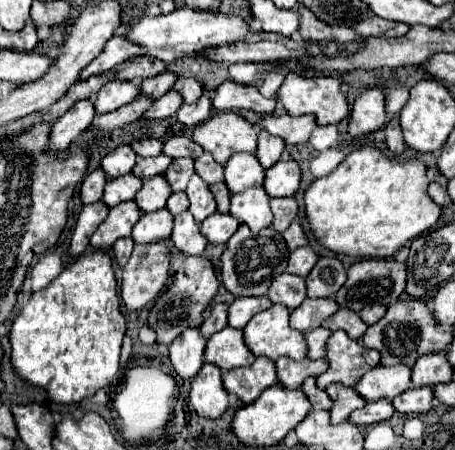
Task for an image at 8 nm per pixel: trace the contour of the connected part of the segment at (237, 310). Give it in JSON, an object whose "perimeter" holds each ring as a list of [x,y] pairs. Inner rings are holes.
{"perimeter":[[[261,296],[261,298],[235,298],[235,302],[229,306],[227,314],[227,324],[231,328],[245,328],[247,320],[251,320],[253,314],[263,312],[271,306],[271,300]]]}

